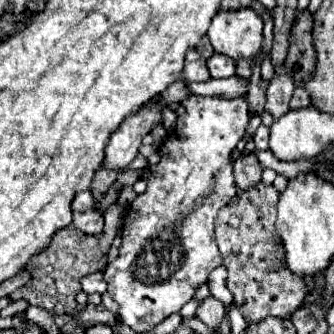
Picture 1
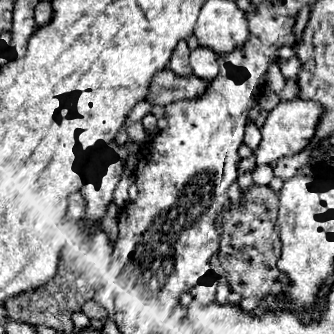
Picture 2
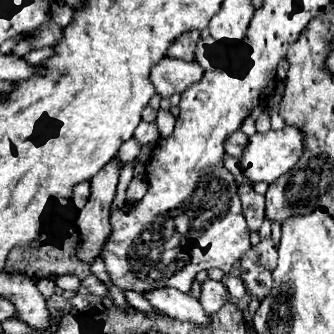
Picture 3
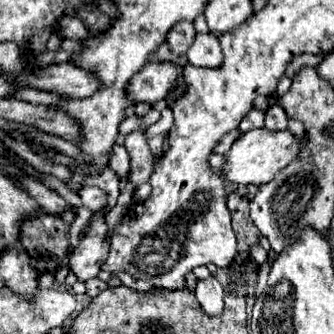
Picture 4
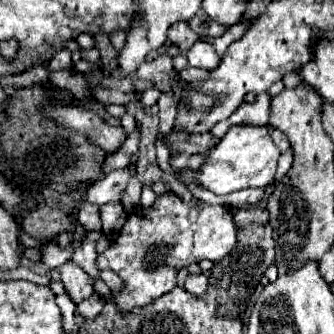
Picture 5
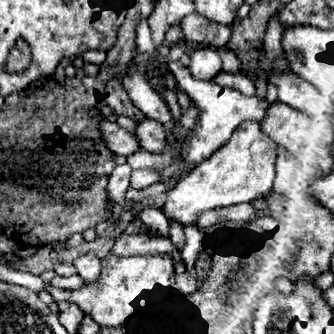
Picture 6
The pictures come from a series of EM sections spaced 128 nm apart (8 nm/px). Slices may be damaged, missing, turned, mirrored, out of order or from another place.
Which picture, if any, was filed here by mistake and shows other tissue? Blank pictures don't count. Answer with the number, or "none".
none

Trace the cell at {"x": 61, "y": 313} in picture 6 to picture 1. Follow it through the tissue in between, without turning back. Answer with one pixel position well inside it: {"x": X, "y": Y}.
{"x": 120, "y": 152}

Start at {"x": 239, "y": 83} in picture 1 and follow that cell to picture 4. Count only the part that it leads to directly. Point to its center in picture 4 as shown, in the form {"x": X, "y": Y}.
{"x": 153, "y": 82}

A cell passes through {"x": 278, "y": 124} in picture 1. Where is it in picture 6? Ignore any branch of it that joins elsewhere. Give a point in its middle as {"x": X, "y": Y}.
{"x": 243, "y": 171}

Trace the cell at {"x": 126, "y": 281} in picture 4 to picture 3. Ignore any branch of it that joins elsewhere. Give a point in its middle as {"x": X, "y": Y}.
{"x": 181, "y": 306}

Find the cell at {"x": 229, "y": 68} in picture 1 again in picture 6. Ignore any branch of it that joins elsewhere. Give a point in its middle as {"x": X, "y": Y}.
{"x": 205, "y": 64}

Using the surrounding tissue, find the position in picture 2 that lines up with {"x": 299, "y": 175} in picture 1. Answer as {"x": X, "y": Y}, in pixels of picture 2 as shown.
{"x": 301, "y": 160}

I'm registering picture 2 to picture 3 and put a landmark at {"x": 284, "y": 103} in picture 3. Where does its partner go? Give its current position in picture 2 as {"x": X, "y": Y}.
{"x": 288, "y": 89}

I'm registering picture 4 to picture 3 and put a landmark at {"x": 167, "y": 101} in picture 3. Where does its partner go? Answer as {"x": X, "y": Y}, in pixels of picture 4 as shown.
{"x": 165, "y": 104}

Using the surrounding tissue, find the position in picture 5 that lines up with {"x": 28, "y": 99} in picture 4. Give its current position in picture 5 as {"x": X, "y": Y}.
{"x": 33, "y": 94}

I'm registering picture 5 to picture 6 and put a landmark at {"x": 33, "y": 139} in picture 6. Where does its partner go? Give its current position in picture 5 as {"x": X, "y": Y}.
{"x": 38, "y": 131}

